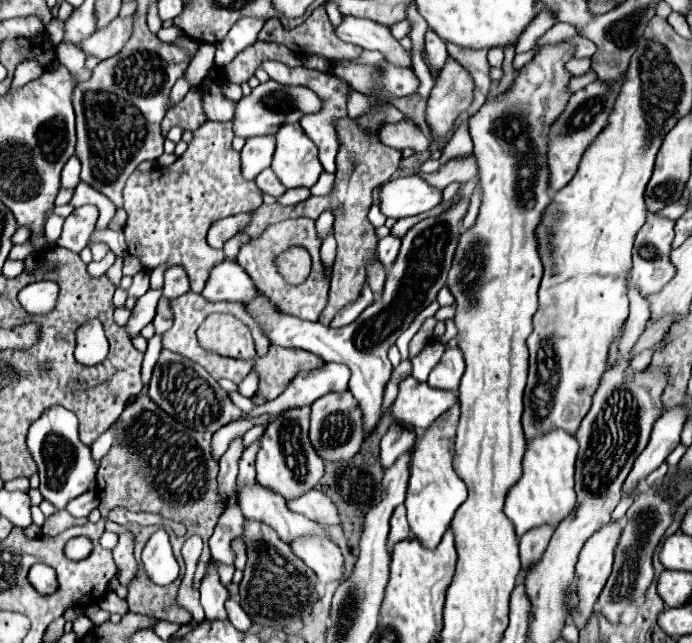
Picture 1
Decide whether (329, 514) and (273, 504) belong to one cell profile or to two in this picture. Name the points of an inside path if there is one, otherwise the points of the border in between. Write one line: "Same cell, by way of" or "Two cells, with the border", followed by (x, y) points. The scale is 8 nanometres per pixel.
Two cells, with the border (287, 500), (286, 505), (290, 511), (302, 514), (304, 517), (324, 526)

